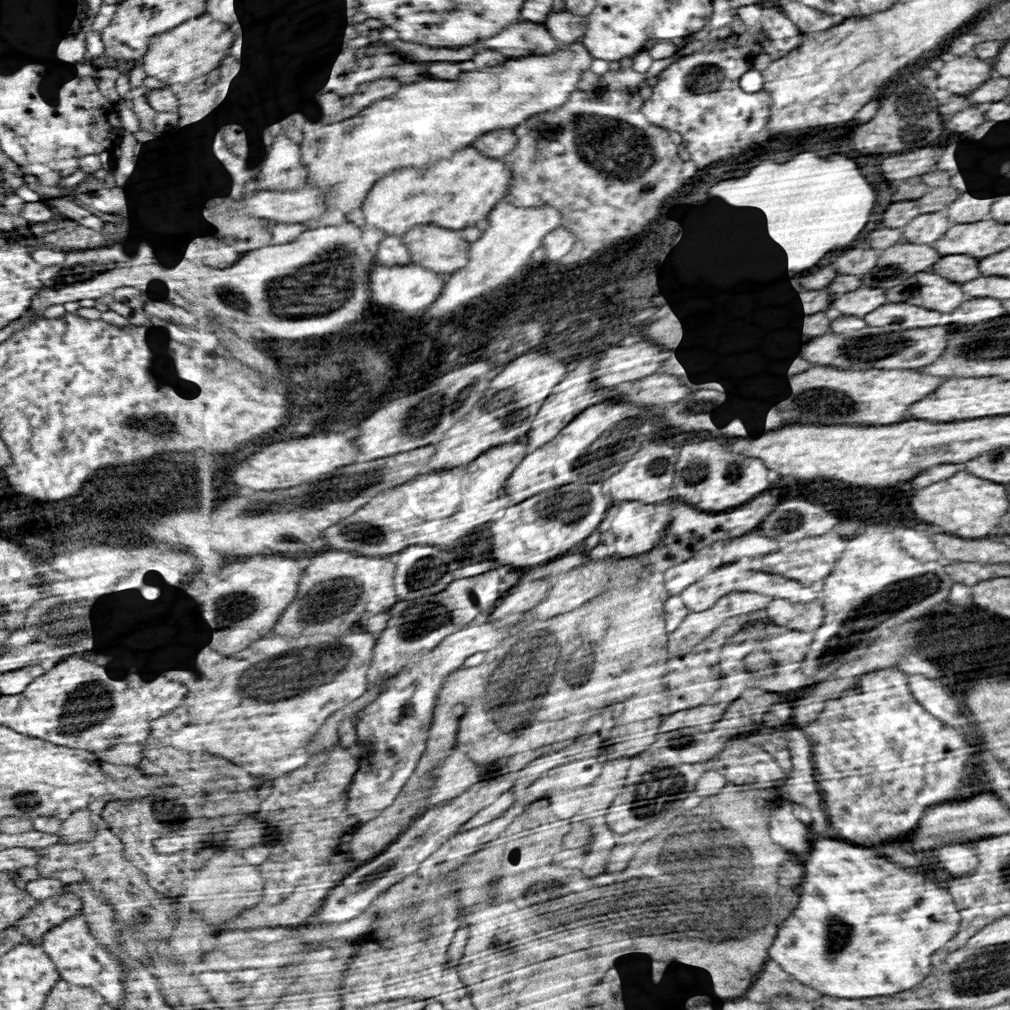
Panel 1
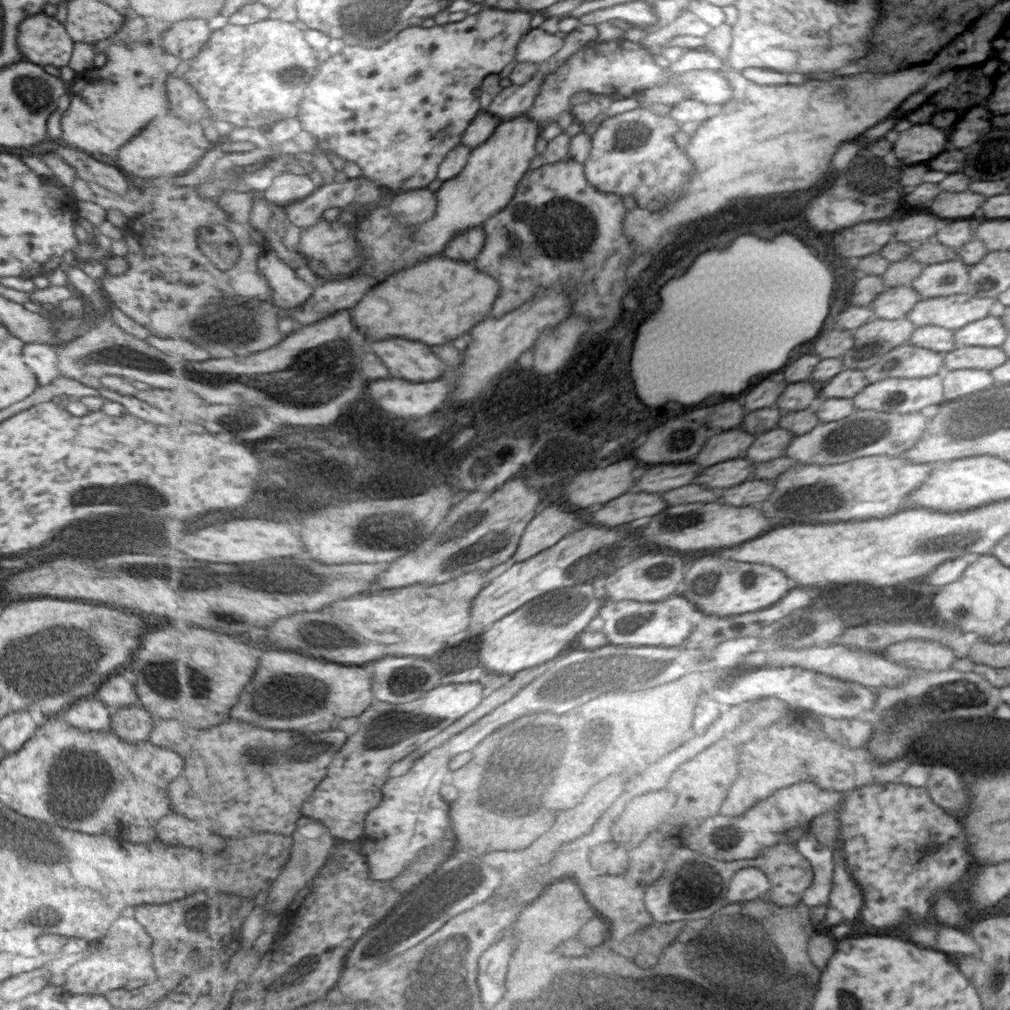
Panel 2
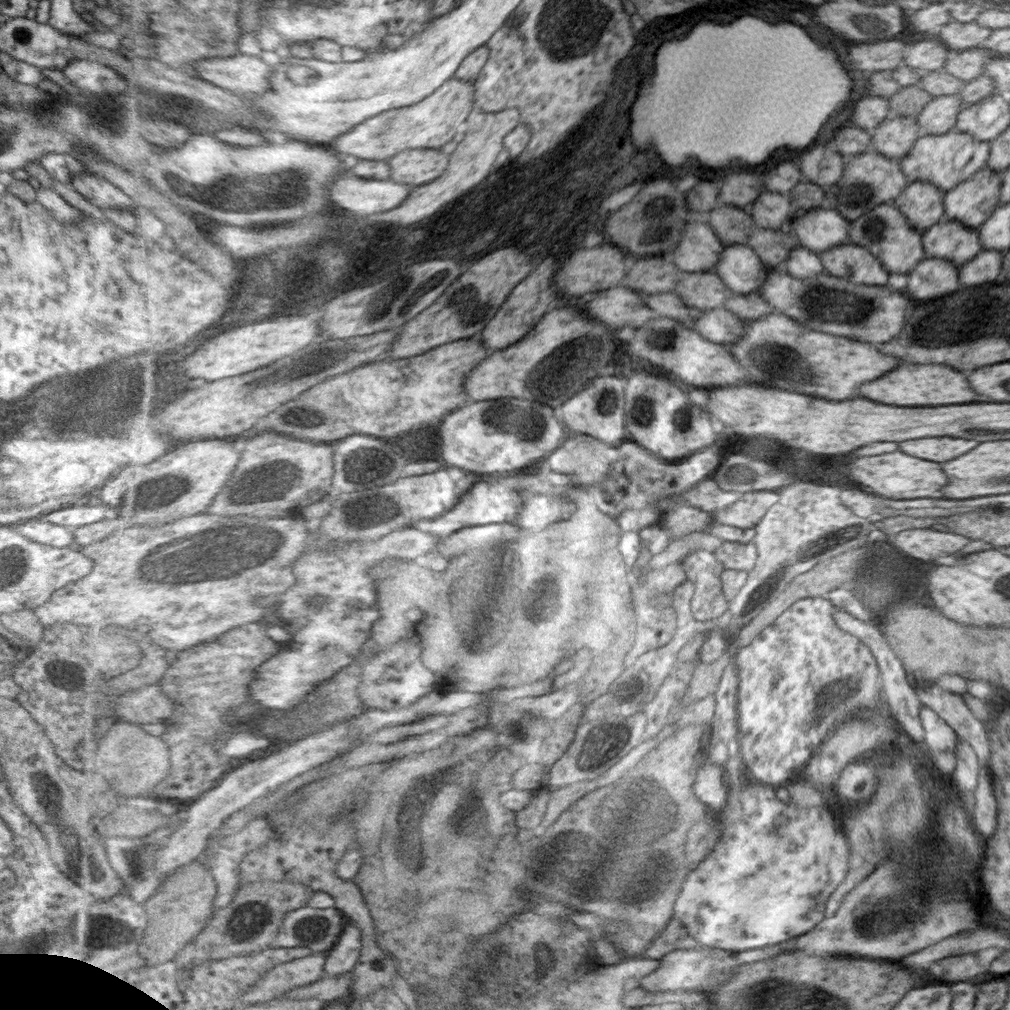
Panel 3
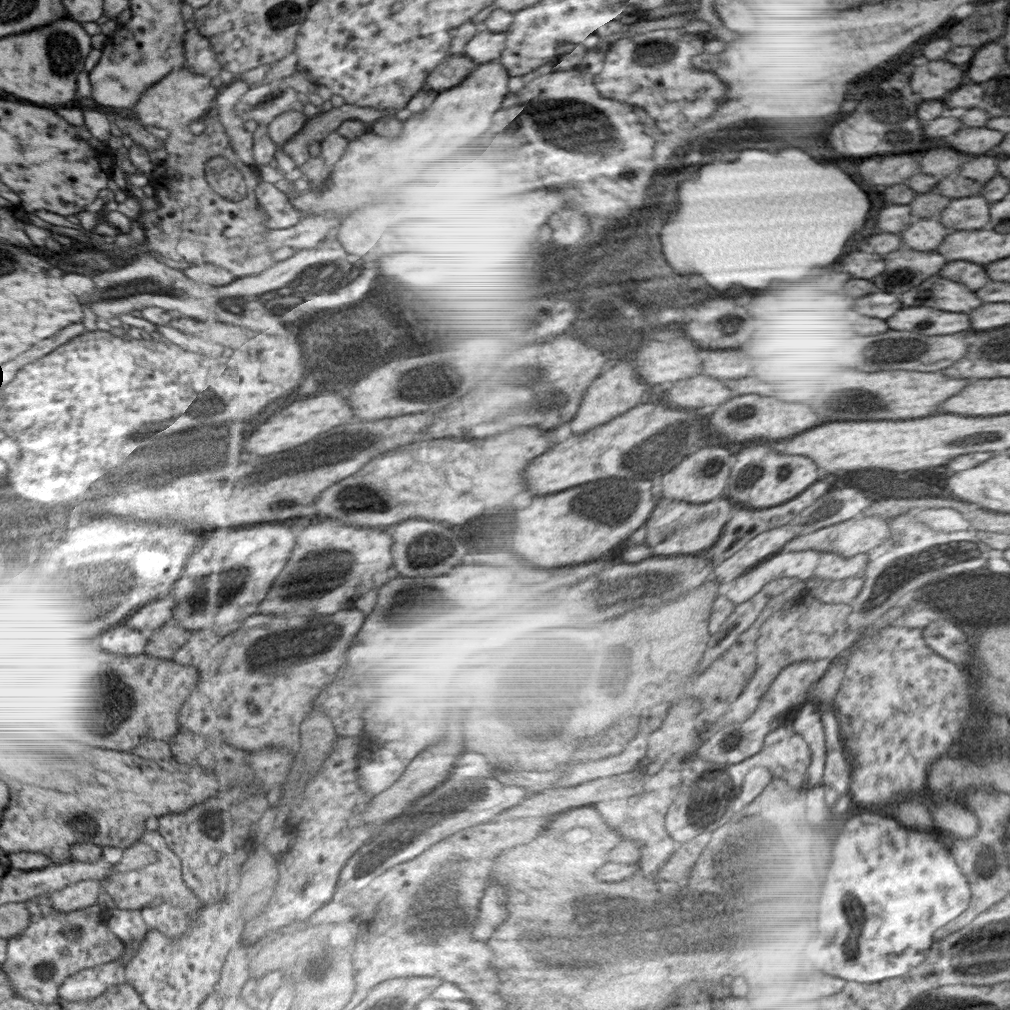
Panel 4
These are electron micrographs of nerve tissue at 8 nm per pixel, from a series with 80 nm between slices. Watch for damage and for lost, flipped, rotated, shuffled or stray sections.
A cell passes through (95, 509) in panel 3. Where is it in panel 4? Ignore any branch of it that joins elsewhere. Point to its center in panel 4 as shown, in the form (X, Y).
(157, 614)

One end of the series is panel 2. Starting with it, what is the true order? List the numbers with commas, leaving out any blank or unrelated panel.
2, 4, 1, 3

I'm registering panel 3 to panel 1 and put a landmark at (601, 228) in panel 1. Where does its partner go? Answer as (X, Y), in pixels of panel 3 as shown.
(560, 108)

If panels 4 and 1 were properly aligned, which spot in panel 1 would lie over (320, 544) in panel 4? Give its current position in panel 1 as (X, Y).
(321, 577)

